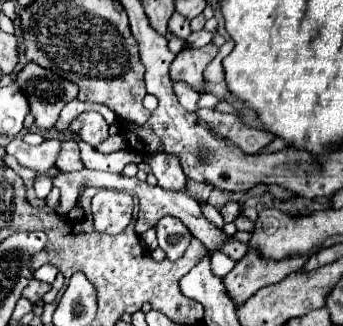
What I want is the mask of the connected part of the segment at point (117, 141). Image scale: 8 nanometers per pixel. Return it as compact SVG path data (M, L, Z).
M119 133L116 134L115 136L110 136L109 138L107 138L107 140L101 143L96 149L101 153L108 154L126 147L127 147L126 140Z

